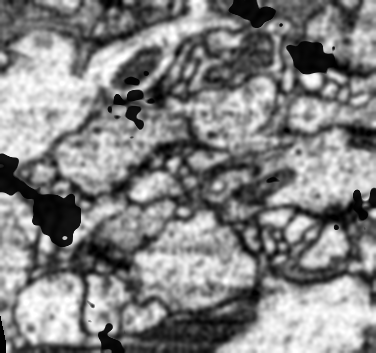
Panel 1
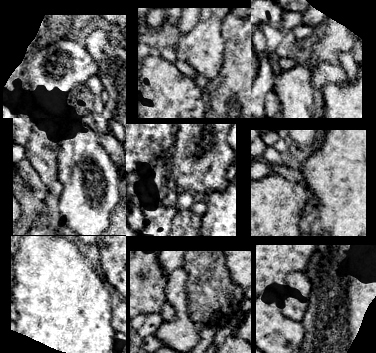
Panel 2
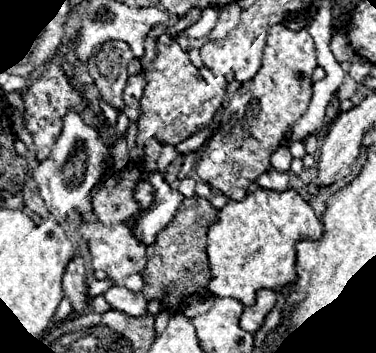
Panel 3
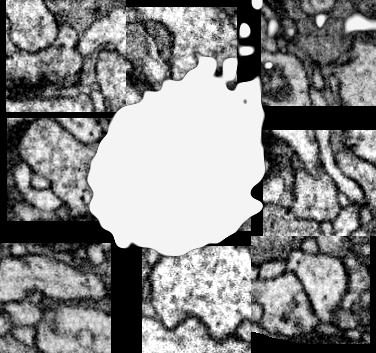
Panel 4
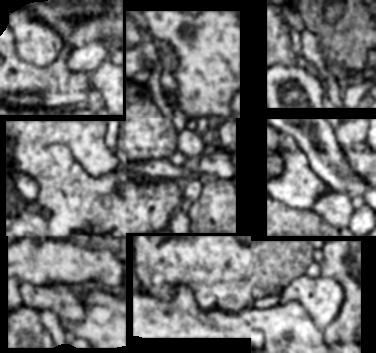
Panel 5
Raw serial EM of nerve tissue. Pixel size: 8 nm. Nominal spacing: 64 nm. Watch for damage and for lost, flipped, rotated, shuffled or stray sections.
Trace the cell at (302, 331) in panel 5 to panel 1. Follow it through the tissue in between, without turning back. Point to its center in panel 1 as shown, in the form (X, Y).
(106, 295)

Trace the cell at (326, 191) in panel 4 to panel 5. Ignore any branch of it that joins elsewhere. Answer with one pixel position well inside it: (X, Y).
(335, 207)

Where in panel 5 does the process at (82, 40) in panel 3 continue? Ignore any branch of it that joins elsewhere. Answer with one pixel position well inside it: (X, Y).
(87, 59)

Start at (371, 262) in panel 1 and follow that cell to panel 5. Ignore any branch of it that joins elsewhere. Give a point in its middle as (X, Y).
(60, 300)

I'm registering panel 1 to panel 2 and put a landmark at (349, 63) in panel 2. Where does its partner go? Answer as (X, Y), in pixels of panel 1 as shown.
(375, 293)

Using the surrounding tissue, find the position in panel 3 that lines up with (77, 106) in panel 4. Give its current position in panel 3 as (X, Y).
(215, 54)

